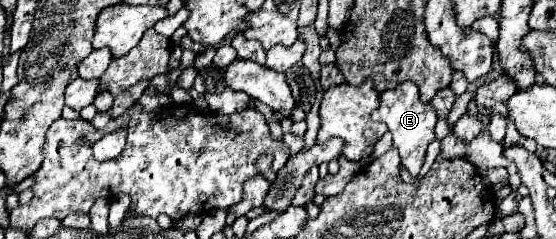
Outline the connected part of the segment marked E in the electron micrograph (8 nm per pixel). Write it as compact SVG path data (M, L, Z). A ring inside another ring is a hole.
M406 81L406 83L400 83L396 89L388 89L388 91L380 93L380 107L372 113L372 119L388 125L388 131L394 135L394 147L400 151L402 165L410 171L412 177L416 177L424 165L428 145L436 139L434 107L430 103L422 103L418 87L412 81Z

